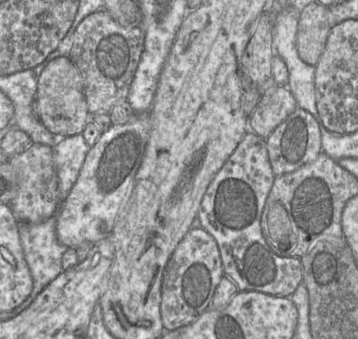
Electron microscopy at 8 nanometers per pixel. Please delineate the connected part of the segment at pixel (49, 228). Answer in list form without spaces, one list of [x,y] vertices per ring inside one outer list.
[[[58,211],[39,224],[19,222],[20,240],[33,279],[33,290],[28,297],[29,300],[20,307],[20,313],[28,308],[38,294],[64,271],[62,256],[67,247],[57,239],[57,217]]]

